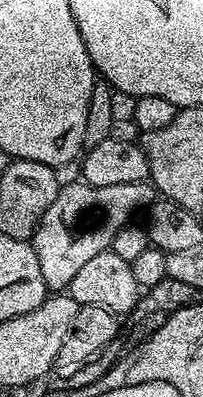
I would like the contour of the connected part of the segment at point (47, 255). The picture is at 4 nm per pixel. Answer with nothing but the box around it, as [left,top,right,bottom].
[30,180,154,290]

